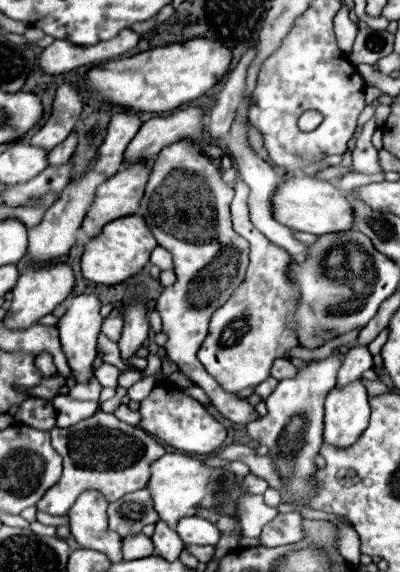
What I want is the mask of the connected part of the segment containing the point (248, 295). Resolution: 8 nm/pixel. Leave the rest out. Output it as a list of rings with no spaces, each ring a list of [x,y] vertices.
[[[238,180],[236,196],[232,200],[232,224],[234,230],[250,242],[250,264],[244,282],[236,288],[230,300],[214,312],[210,320],[210,332],[198,350],[198,360],[206,372],[228,392],[240,392],[248,386],[258,386],[270,376],[270,366],[276,358],[288,358],[290,348],[298,346],[298,334],[292,326],[292,318],[298,308],[300,292],[290,278],[292,256],[266,240],[250,222],[248,194],[250,188]]]

